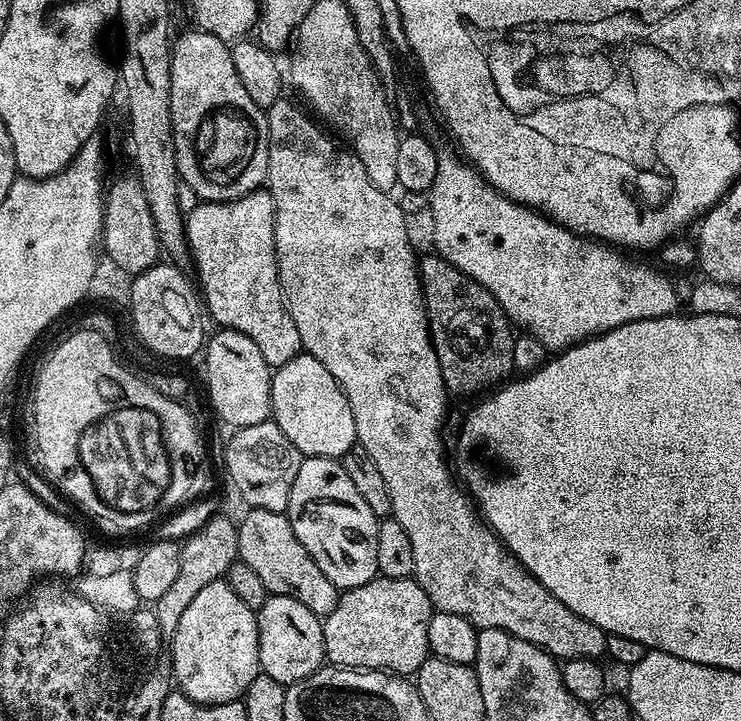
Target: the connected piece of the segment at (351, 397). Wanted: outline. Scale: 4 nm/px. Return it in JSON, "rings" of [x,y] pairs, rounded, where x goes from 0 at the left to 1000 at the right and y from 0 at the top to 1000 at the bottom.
{"rings":[[[379,136],[372,139],[362,151],[362,247],[359,251],[359,259],[363,266],[367,268],[367,279],[370,280],[370,291],[372,293],[372,301],[370,302],[370,330],[372,331],[372,373],[378,381],[378,399],[383,404],[383,423],[389,426],[389,434],[391,441],[397,441],[397,452],[402,452],[402,469],[405,470],[405,481],[412,490],[424,497],[429,497],[429,502],[435,502],[435,508],[440,508],[440,513],[445,513],[445,519],[451,519],[451,524],[456,530],[456,535],[467,546],[467,558],[472,558],[472,574],[478,574],[478,596],[480,598],[480,613],[482,617],[489,623],[494,624],[494,630],[499,630],[499,637],[503,638],[505,646],[510,646],[510,653],[516,656],[516,664],[521,669],[521,680],[526,680],[526,702],[529,703],[528,720],[537,724],[537,730],[543,730],[543,735],[548,735],[548,742],[553,746],[553,757],[559,761],[559,791],[556,792],[556,799],[559,800],[561,809],[570,813],[570,818],[575,818],[575,824],[580,829],[584,845],[591,849],[601,849],[602,852],[618,852],[623,857],[629,857],[636,863],[636,865],[644,872],[649,871],[671,871],[679,877],[686,877],[694,885],[704,885],[710,890],[715,890],[721,896],[727,899],[735,899],[744,907],[754,913],[757,917],[773,915],[781,910],[791,910],[795,913],[810,913],[816,908],[821,896],[821,882],[815,875],[812,875],[807,868],[802,868],[802,863],[796,863],[791,857],[785,857],[780,852],[775,852],[775,846],[769,846],[769,840],[758,840],[758,835],[753,835],[753,829],[748,829],[748,824],[742,824],[742,818],[737,818],[737,813],[731,813],[722,804],[713,792],[702,784],[702,781],[692,774],[691,767],[680,759],[676,749],[665,741],[663,732],[653,725],[644,703],[637,698],[636,692],[623,681],[622,673],[617,670],[613,664],[611,650],[599,639],[599,610],[594,606],[594,598],[599,594],[599,581],[605,577],[605,553],[607,553],[607,545],[603,535],[599,533],[599,526],[596,524],[596,513],[591,508],[591,491],[586,485],[583,479],[583,466],[578,460],[578,431],[572,423],[572,399],[567,394],[567,374],[564,370],[564,355],[563,351],[556,351],[556,338],[551,334],[551,311],[552,307],[548,304],[548,298],[540,290],[538,282],[525,268],[510,264],[510,258],[505,258],[505,252],[499,252],[499,247],[494,241],[494,234],[489,232],[489,225],[483,225],[483,219],[475,209],[468,204],[452,200],[440,184],[436,183],[439,179],[433,176],[430,171],[409,148],[404,150],[399,144],[393,144],[387,136]]]}

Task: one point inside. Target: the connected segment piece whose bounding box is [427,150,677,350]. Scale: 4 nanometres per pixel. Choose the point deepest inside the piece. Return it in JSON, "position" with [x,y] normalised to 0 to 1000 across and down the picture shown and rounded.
{"position":[758,399]}

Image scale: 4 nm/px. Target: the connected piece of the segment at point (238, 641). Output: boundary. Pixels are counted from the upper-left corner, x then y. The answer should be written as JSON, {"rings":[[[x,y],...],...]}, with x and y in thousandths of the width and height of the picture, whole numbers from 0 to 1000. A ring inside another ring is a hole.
{"rings":[[[300,802],[283,807],[251,840],[229,893],[233,942],[242,958],[267,976],[325,969],[352,931],[344,845],[332,840]]]}

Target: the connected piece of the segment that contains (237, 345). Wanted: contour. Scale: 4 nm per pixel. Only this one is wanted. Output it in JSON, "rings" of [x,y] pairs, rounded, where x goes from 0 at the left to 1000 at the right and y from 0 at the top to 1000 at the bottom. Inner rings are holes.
{"rings":[[[297,455],[291,462],[282,465],[278,481],[274,484],[275,494],[275,527],[281,531],[281,555],[291,570],[291,577],[302,588],[309,588],[309,595],[331,594],[332,591],[348,591],[348,585],[363,581],[367,576],[367,519],[368,509],[354,497],[354,485],[332,469],[321,458]]]}

